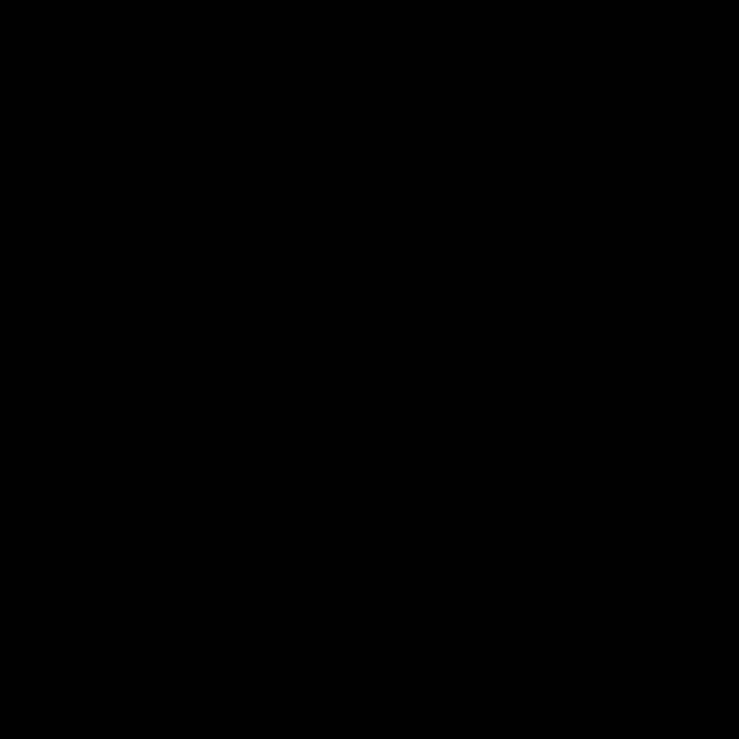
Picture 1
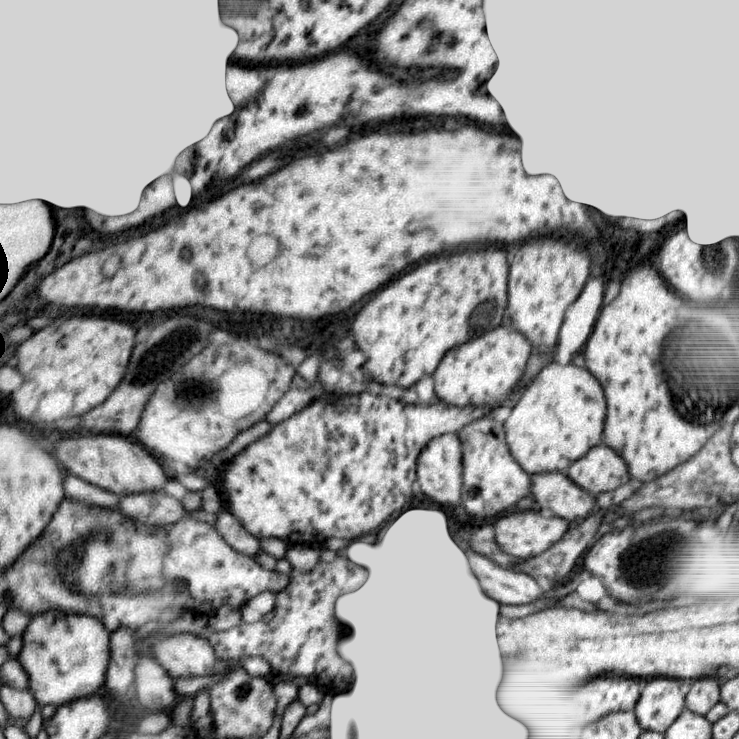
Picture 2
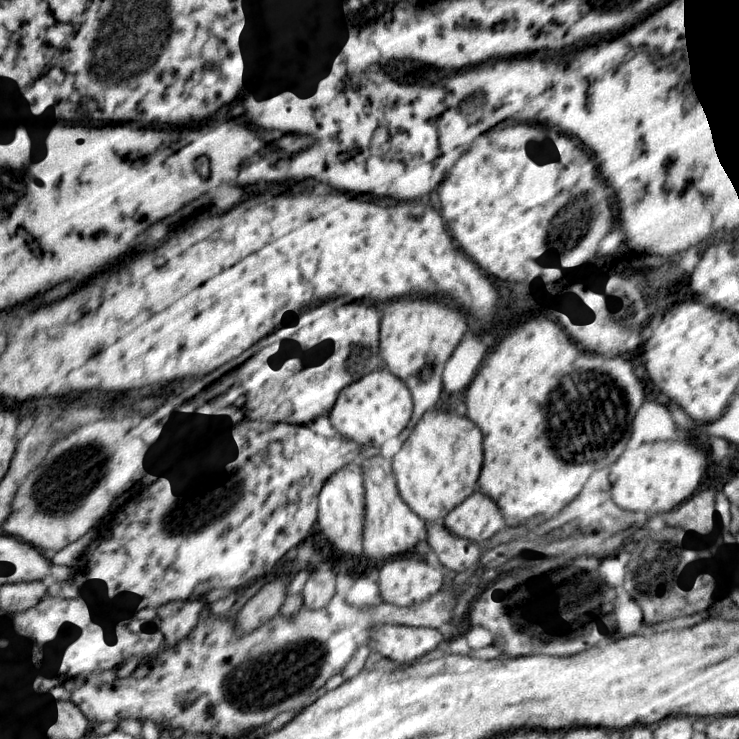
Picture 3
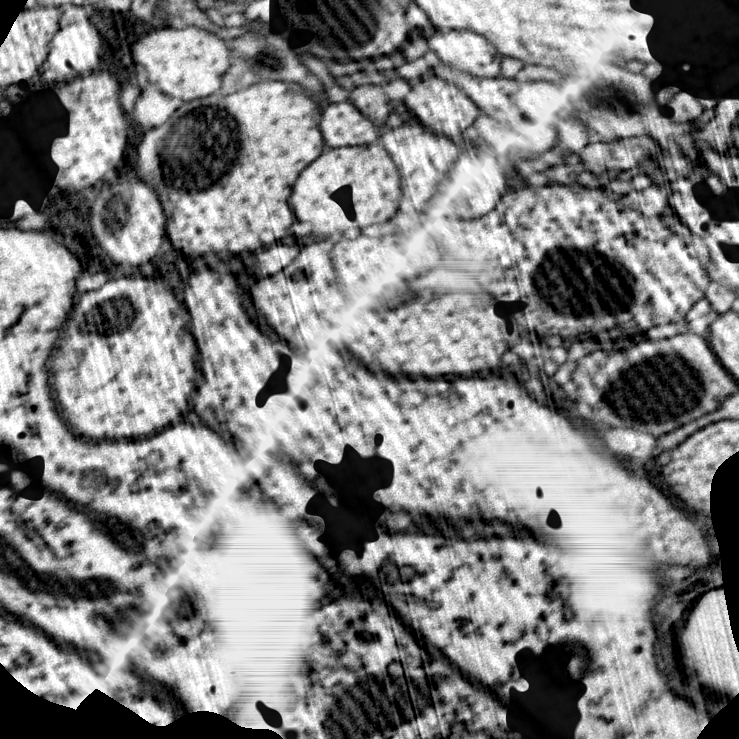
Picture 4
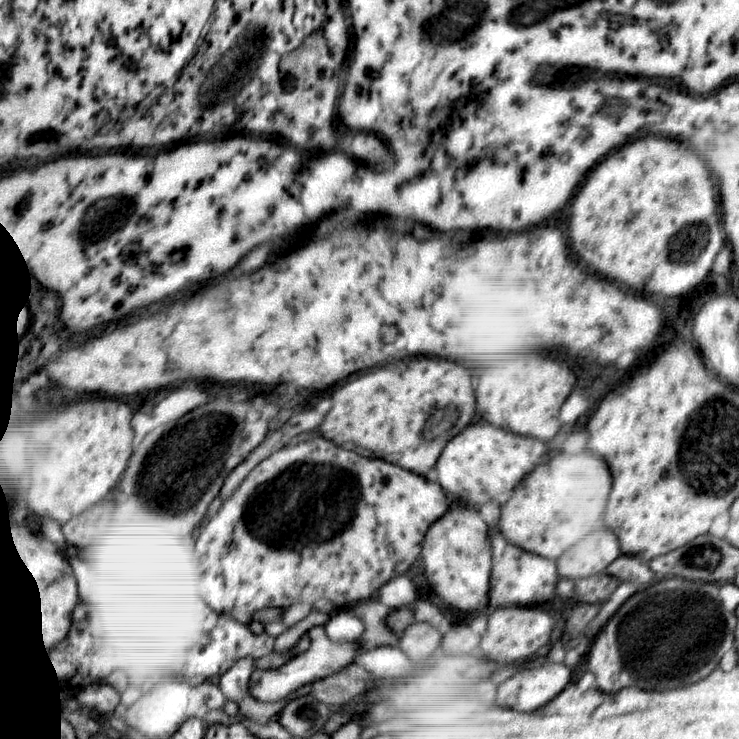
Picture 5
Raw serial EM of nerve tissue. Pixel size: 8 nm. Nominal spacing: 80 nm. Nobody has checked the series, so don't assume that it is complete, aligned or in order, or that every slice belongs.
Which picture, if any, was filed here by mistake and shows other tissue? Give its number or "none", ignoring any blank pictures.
none

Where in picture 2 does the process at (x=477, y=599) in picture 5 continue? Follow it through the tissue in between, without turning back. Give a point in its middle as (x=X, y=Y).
(x=438, y=476)

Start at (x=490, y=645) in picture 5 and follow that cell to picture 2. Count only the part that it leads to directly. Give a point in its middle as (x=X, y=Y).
(x=524, y=535)

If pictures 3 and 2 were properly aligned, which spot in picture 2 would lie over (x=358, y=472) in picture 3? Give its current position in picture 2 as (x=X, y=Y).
(x=462, y=440)

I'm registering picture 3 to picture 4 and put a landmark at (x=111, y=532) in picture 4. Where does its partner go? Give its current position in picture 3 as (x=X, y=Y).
(x=425, y=74)

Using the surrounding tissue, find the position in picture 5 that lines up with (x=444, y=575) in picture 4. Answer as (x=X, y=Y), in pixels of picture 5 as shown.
(x=265, y=193)

